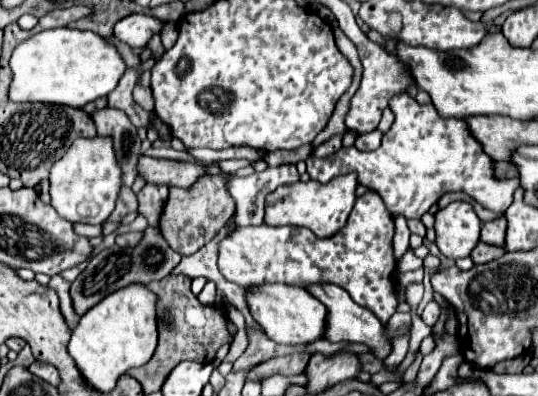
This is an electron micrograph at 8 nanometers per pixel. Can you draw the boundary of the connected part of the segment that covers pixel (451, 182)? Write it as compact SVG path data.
M407 93L395 95L389 107L395 115L395 123L383 135L379 149L361 153L357 147L341 147L337 153L323 159L309 157L307 173L311 179L327 183L337 177L337 171L355 169L359 183L375 191L393 217L401 215L405 219L421 219L421 215L449 191L465 191L491 211L507 211L513 201L513 191L519 187L519 179L497 181L493 177L493 161L469 133L465 121L443 119L431 103L419 105Z

